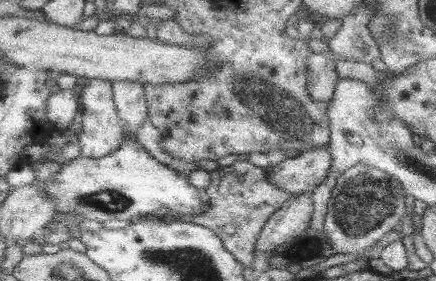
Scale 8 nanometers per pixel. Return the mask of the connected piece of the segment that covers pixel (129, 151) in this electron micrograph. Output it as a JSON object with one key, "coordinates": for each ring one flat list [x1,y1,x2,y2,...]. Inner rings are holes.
{"coordinates":[[135,138,127,140,118,150,110,154,90,158,82,156,68,161,61,165,51,183,43,183,43,188,50,196,57,199,57,212,60,218,71,216,80,220,96,220,101,223,114,220,114,218,133,222,148,213,162,213,163,211,197,215,202,209,206,210,210,206,203,201,206,190,194,186,189,181,189,177,184,178,175,169,158,162]]}

